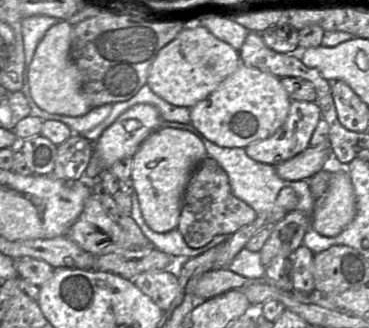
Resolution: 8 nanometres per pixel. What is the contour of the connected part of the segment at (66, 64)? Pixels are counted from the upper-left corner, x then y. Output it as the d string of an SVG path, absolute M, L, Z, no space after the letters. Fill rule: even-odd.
M61 20L46 31L29 66L28 81L31 96L39 108L50 114L81 117L92 107L83 89L82 75L71 55L72 28L67 20Z

